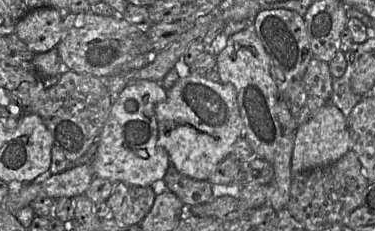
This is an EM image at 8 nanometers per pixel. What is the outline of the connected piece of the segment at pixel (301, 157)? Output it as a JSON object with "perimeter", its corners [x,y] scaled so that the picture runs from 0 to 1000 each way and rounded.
{"perimeter":[[[875,450],[840,489],[821,524],[789,554],[776,680],[776,745],[784,758],[872,719],[907,688],[931,649],[933,567],[925,511],[901,463]]]}

